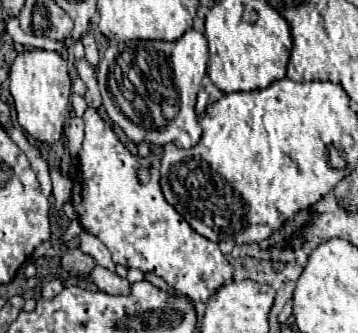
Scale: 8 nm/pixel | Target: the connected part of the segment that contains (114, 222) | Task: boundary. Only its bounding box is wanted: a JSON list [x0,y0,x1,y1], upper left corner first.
[72,107,234,305]

